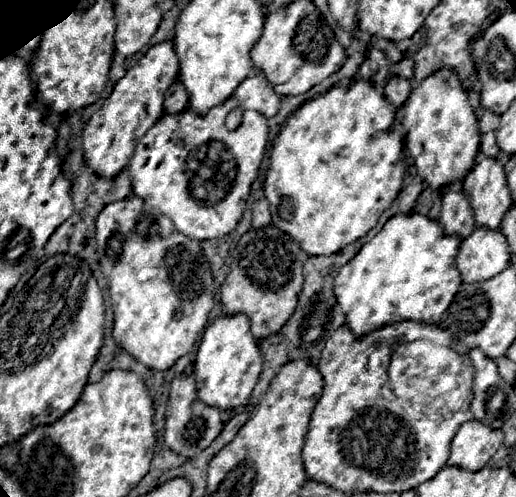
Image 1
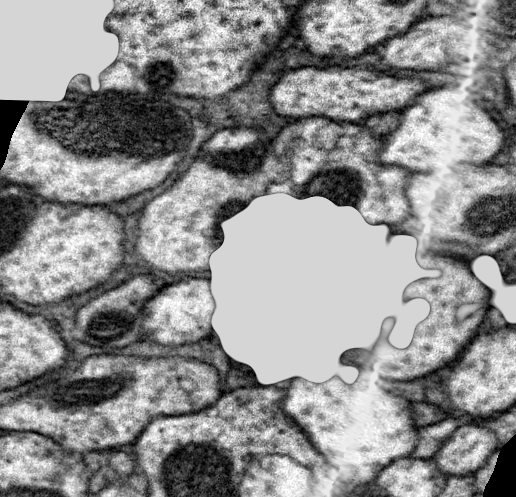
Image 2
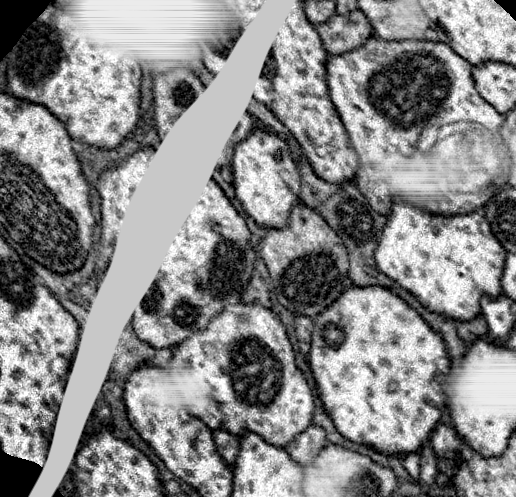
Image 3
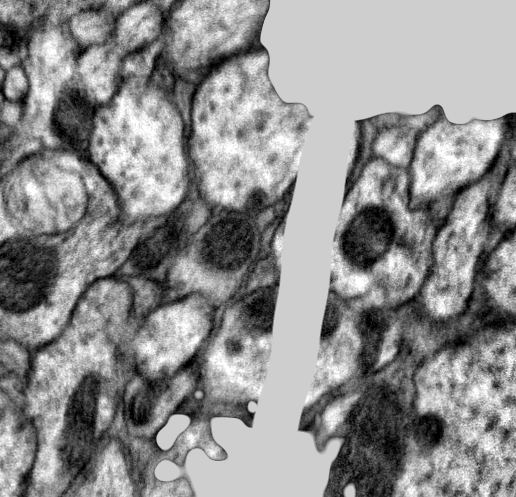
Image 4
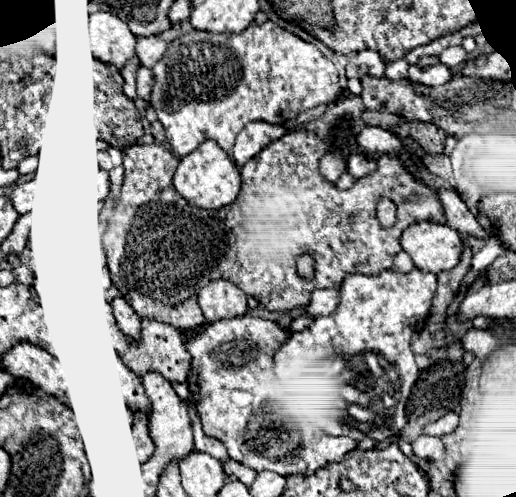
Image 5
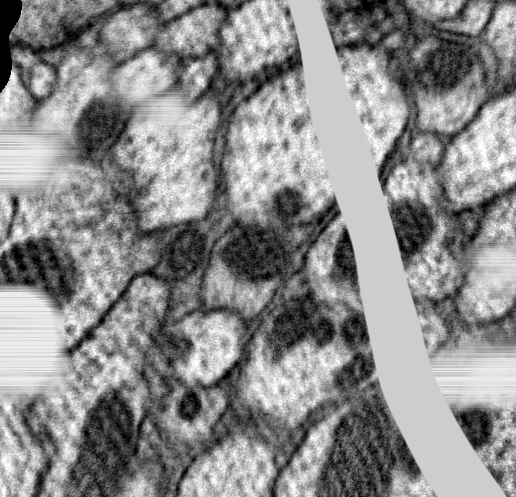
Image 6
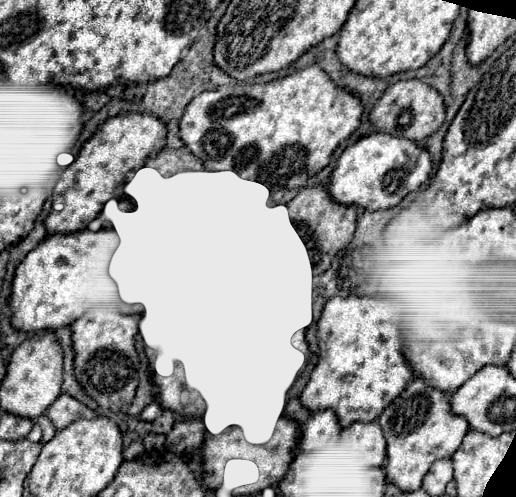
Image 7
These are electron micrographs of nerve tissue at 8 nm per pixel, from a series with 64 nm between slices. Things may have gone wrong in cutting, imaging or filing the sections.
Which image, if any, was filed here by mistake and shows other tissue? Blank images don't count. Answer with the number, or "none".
5

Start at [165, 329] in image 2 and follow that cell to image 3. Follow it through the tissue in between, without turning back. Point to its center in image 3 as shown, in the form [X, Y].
[264, 175]

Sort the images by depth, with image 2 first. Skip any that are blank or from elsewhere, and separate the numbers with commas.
2, 4, 1, 3, 6, 7

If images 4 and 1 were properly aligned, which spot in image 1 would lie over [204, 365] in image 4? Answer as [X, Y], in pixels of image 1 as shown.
[183, 346]

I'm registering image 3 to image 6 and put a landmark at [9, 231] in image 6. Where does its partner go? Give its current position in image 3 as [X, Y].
[468, 84]

